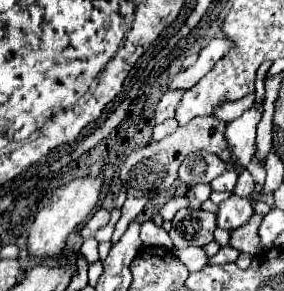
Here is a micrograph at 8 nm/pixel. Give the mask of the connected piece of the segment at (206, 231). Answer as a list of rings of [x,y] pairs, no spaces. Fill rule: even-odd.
[[[182,208],[172,218],[172,230],[168,232],[174,248],[206,246],[214,240],[216,214],[204,212],[202,208]]]

